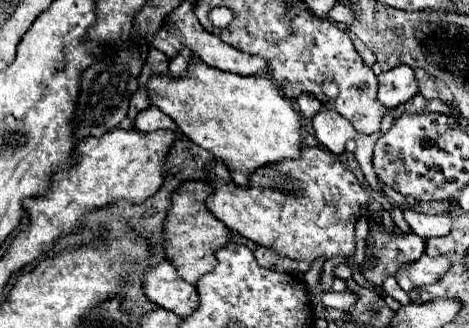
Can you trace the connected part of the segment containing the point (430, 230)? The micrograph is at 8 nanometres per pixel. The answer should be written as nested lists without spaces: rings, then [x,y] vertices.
[[[403,209],[405,221],[411,225],[413,233],[429,239],[429,237],[445,237],[449,233],[449,227],[453,225],[453,219],[449,213],[443,215],[423,215],[415,213],[413,209]]]

